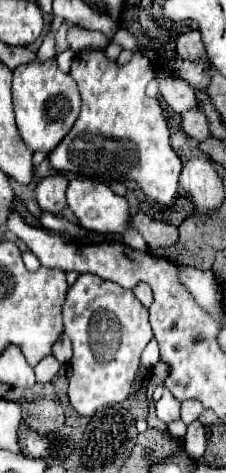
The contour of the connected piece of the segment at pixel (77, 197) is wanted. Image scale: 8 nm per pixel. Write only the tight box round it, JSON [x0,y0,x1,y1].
[66,178,150,254]

